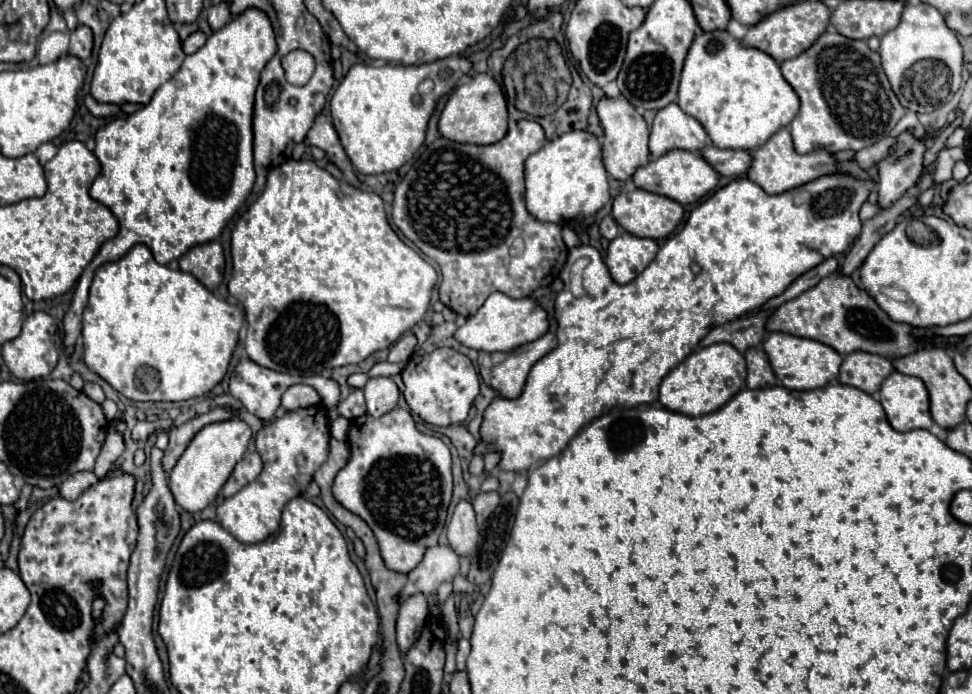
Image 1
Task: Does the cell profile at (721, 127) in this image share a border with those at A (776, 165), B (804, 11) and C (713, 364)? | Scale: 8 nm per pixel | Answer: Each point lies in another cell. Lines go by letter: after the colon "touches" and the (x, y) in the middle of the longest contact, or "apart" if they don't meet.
A: touches (770, 138)
B: touches (760, 50)
C: apart

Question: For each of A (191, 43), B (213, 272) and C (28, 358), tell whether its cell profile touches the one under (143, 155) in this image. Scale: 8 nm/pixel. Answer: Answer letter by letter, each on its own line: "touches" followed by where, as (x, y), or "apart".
A: touches (199, 48)
B: touches (194, 246)
C: touches (62, 338)

